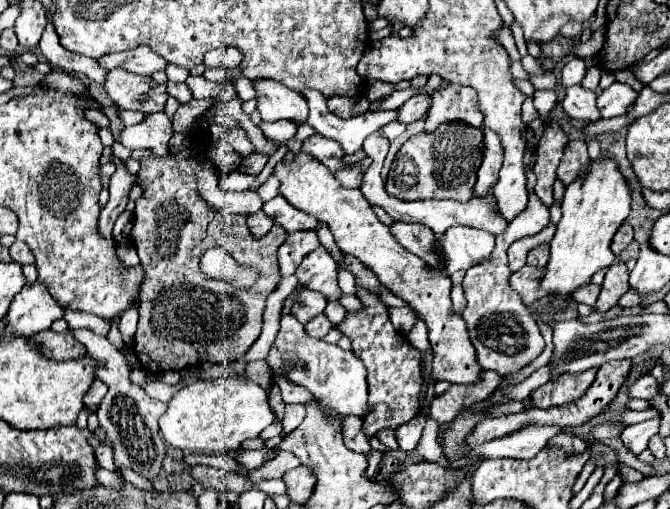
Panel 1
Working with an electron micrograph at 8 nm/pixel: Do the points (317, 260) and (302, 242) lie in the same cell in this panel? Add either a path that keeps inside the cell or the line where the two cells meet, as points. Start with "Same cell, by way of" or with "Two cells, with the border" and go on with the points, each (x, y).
Two cells, with the border (295, 274), (302, 259), (308, 253), (315, 251), (319, 245)

